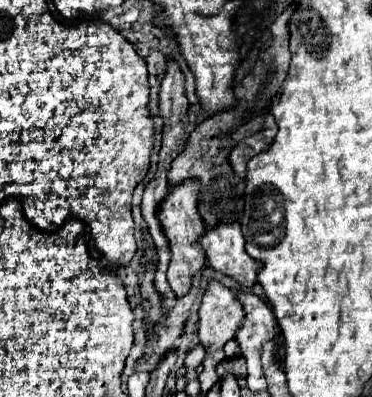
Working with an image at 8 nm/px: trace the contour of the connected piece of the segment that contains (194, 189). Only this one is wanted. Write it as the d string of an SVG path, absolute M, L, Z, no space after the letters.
M188 179L182 185L172 187L168 197L158 207L158 219L162 223L162 229L164 229L166 237L168 237L168 241L170 241L172 259L170 259L170 267L168 267L168 283L170 283L176 297L182 297L182 295L186 295L190 291L194 275L200 275L204 265L206 265L204 249L202 249L202 245L198 245L198 237L202 233L206 233L204 223L202 223L202 219L198 215L198 207L196 207L198 189L200 189L200 181Z

